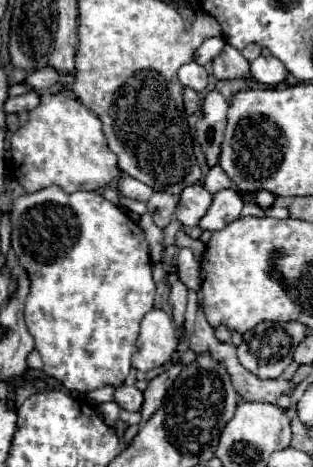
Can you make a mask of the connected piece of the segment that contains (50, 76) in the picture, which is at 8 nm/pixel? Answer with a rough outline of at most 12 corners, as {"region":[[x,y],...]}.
{"region":[[51,67],[27,73],[25,85],[35,91],[53,83],[71,85],[75,79],[63,79]]}

